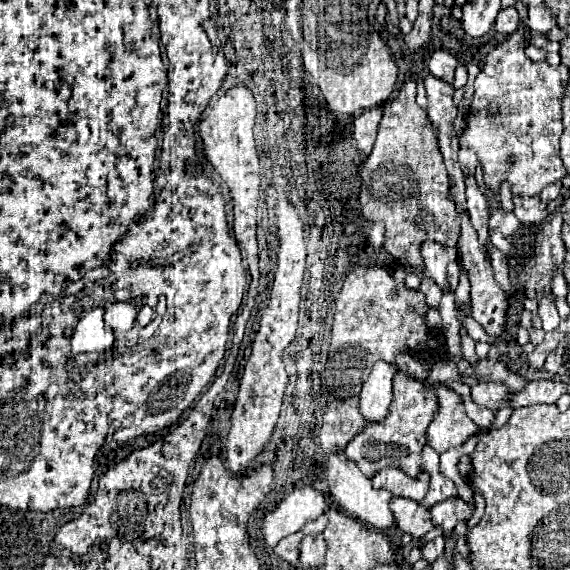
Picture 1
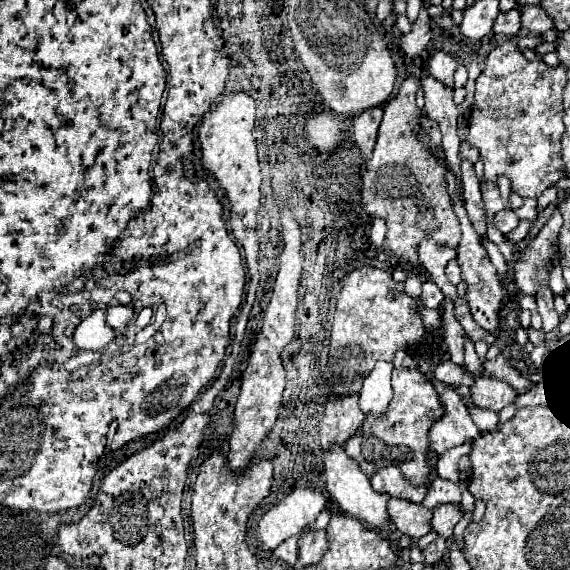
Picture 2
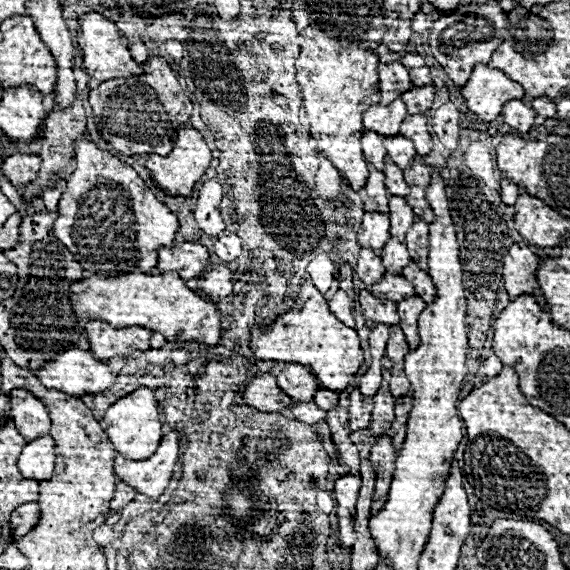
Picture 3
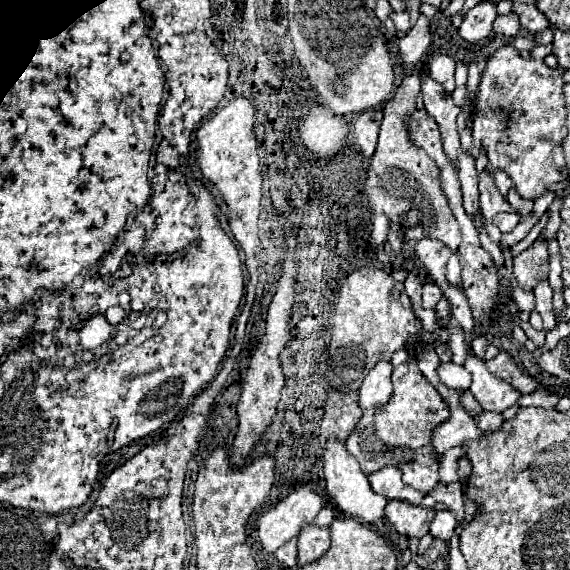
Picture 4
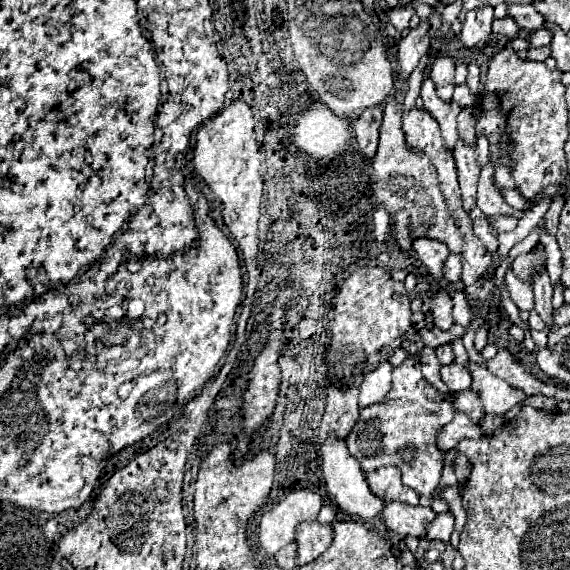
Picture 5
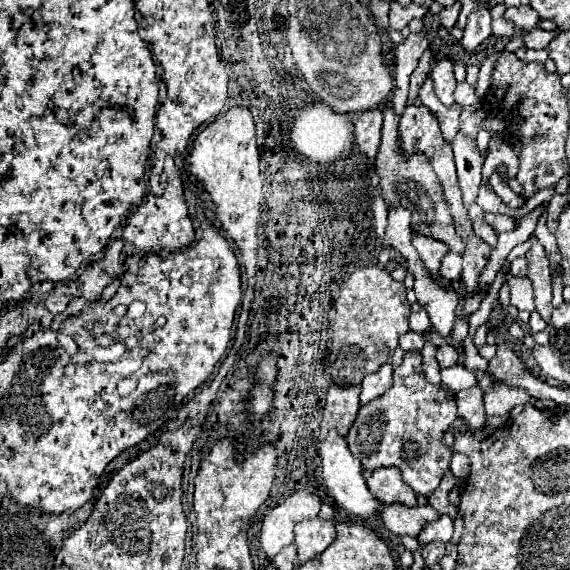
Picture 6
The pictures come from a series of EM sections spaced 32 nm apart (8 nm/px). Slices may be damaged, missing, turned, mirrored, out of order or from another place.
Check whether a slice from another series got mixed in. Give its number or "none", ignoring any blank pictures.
3

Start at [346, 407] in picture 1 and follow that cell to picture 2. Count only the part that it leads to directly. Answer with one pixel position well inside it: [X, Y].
[343, 415]

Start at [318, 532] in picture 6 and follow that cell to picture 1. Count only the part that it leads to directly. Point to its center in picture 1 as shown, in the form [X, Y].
[313, 547]

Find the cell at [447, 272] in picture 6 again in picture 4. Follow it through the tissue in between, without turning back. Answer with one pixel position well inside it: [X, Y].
[453, 269]

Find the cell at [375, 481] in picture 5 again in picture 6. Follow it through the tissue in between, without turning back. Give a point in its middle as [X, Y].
[387, 484]

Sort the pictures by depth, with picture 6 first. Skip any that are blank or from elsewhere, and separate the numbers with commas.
6, 5, 4, 2, 1

